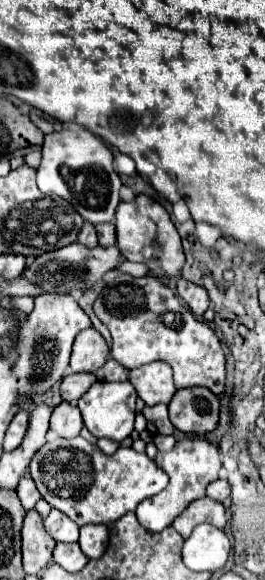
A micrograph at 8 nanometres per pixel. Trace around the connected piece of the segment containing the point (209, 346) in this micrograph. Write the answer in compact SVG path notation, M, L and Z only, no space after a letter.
M116 274L94 302L94 314L112 334L112 358L126 368L144 366L154 360L168 362L174 370L176 388L204 386L216 396L224 392L226 358L216 332L194 318L188 306L174 296L156 276L134 278Z

